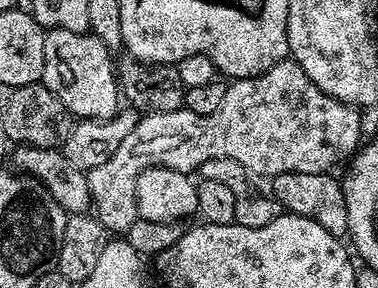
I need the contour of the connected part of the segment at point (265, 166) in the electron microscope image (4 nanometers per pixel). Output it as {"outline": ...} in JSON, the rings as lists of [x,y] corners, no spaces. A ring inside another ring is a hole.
{"outline":[[[294,60],[276,62],[265,74],[235,79],[229,85],[226,100],[222,100],[222,108],[210,116],[198,116],[198,112],[185,108],[137,117],[134,132],[118,144],[118,152],[106,164],[87,171],[95,217],[110,232],[127,232],[138,216],[138,178],[151,166],[196,172],[206,161],[230,158],[267,176],[327,171],[340,154],[355,155],[361,145],[360,114],[357,107],[348,106],[318,88]]]}

